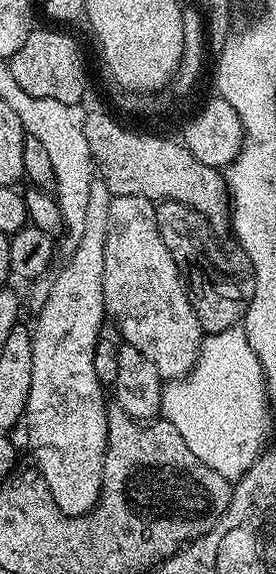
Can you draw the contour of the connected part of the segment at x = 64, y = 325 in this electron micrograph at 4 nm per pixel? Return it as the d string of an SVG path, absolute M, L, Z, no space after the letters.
M96 179L93 187L89 187L89 204L85 211L85 235L81 235L81 243L66 258L67 266L60 271L59 275L51 284L51 291L47 296L42 308L37 311L39 319L33 324L33 383L29 383L29 403L25 414L25 426L27 425L27 441L31 444L31 453L35 456L34 468L42 473L49 491L53 495L53 503L61 507L65 515L80 517L85 515L95 507L99 498L103 495L103 464L105 463L105 451L107 450L107 411L109 401L103 398L105 386L97 379L97 371L93 371L93 351L97 347L99 338L104 332L103 321L107 317L107 308L105 307L105 295L103 294L103 272L105 271L105 239L106 229L109 227L109 203L112 199L112 193L109 191L107 184L102 179Z

